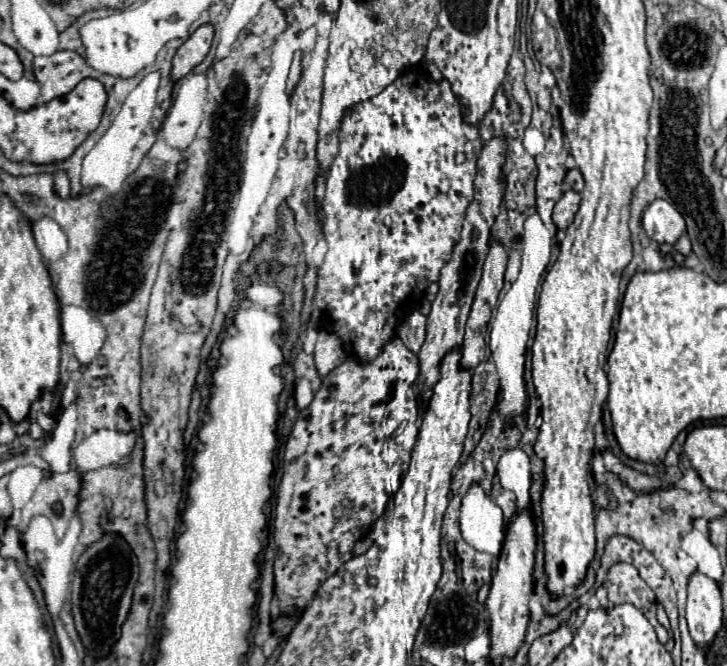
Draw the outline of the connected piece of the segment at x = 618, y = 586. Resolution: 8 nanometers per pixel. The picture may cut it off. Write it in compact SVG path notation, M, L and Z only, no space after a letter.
M615 564L615 568L609 570L609 582L607 582L607 594L609 594L609 604L633 604L637 606L645 618L651 622L651 626L655 628L659 642L665 644L669 634L667 630L657 622L655 610L657 610L657 600L655 594L651 592L651 588L647 588L647 584L643 584L639 572L635 572L635 568L631 568L631 564Z

